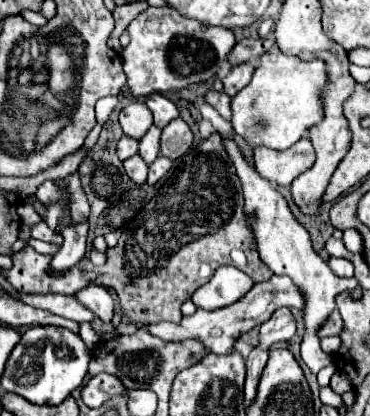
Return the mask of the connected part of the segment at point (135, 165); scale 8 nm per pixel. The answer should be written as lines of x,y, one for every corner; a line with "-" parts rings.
139,154
131,156
129,160
125,160
125,162
123,162
123,166
125,166
127,176
129,176
133,182
143,184
143,182
147,180
147,164
143,162
143,158
141,158

